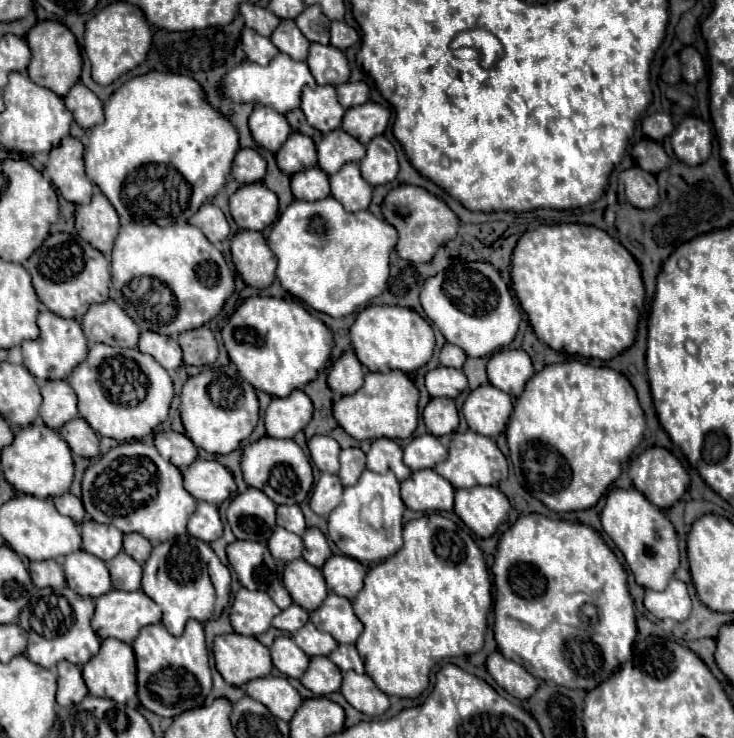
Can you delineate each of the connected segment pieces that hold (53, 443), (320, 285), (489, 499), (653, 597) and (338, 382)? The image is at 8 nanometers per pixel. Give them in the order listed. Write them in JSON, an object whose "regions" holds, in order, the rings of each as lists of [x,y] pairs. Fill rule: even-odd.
{"regions":[[[[31,424],[15,434],[13,444],[5,446],[1,452],[1,470],[17,492],[37,498],[53,498],[65,494],[73,482],[73,460],[67,442],[63,442],[55,430],[43,424]]],[[[323,198],[317,202],[295,200],[279,216],[269,234],[269,248],[277,256],[277,278],[281,286],[295,298],[309,304],[313,310],[329,314],[333,318],[349,316],[359,306],[365,306],[371,298],[377,298],[387,286],[389,278],[389,254],[395,248],[397,234],[393,226],[387,226],[383,218],[371,212],[347,214],[335,198]]],[[[475,486],[455,492],[455,514],[479,538],[491,538],[509,514],[507,496],[493,486]]],[[[671,580],[665,590],[645,592],[645,608],[659,620],[671,618],[677,622],[685,622],[691,614],[691,598],[687,594],[687,586],[681,580]]],[[[353,350],[341,354],[341,358],[333,362],[327,374],[327,386],[333,390],[337,398],[349,396],[355,390],[359,390],[359,386],[363,386],[363,366],[355,358]]]]}

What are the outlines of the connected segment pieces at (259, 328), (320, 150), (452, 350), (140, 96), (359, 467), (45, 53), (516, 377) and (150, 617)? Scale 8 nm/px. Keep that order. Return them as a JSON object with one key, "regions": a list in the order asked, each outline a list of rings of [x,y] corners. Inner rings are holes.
{"regions":[[[[247,298],[225,324],[221,336],[239,374],[247,378],[253,388],[277,398],[285,398],[291,390],[313,382],[333,350],[331,330],[299,302],[283,298]]],[[[341,128],[333,130],[331,134],[325,134],[317,146],[317,166],[329,176],[335,174],[345,162],[359,162],[363,156],[365,146]]],[[[445,344],[441,354],[439,354],[439,360],[443,366],[449,366],[449,368],[463,368],[467,356],[465,352],[459,348],[459,346],[451,346],[451,344]]],[[[149,72],[133,78],[117,90],[105,106],[105,122],[91,130],[89,146],[85,148],[87,176],[117,210],[121,224],[183,224],[195,210],[211,200],[227,182],[231,174],[231,158],[239,150],[239,134],[229,120],[225,120],[203,98],[201,86],[181,74]]],[[[347,448],[339,454],[339,478],[343,486],[351,486],[359,480],[361,472],[365,470],[365,452],[359,448]]],[[[45,20],[45,22],[37,22],[29,30],[25,40],[27,40],[29,50],[31,50],[31,62],[27,66],[27,74],[29,74],[31,82],[35,82],[37,86],[49,88],[51,92],[55,92],[57,96],[63,98],[69,92],[69,88],[79,80],[81,66],[83,66],[81,50],[77,46],[75,36],[61,22]]],[[[499,350],[497,354],[491,356],[491,360],[487,364],[487,376],[495,388],[517,398],[523,392],[525,382],[533,376],[533,364],[531,364],[531,358],[523,350]]],[[[111,590],[105,596],[97,598],[95,614],[91,618],[91,628],[99,638],[117,638],[121,642],[131,644],[143,626],[159,624],[159,622],[161,622],[161,610],[155,602],[151,602],[151,598],[147,598],[147,594],[143,594],[141,590],[137,592]]]]}

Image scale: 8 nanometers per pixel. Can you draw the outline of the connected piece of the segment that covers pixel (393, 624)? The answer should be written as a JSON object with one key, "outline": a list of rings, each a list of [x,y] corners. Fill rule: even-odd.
{"outline":[[[431,514],[431,516],[423,516],[423,518],[417,518],[417,520],[411,520],[405,524],[403,528],[403,548],[379,562],[377,566],[373,566],[369,572],[367,572],[367,578],[365,578],[365,586],[363,590],[357,594],[355,602],[353,602],[353,610],[355,610],[355,616],[361,620],[363,624],[363,632],[361,636],[357,638],[357,650],[359,650],[359,656],[363,658],[363,664],[365,664],[365,672],[371,676],[371,680],[379,686],[379,690],[383,690],[387,696],[399,696],[399,698],[419,698],[423,694],[423,690],[427,690],[429,686],[429,670],[443,658],[451,658],[451,656],[469,656],[469,654],[475,654],[481,650],[483,646],[483,636],[485,636],[485,630],[487,630],[487,612],[491,608],[491,578],[489,578],[489,572],[487,572],[487,566],[485,566],[485,558],[483,558],[483,552],[479,550],[479,546],[475,544],[475,540],[459,530],[459,526],[439,514]]]}

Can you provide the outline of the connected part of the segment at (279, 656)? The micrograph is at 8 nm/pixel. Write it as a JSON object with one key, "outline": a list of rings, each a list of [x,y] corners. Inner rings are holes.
{"outline":[[[289,636],[275,638],[271,646],[271,658],[273,666],[289,678],[301,678],[309,664],[309,656],[303,654],[303,650],[299,650],[299,646],[295,646]]]}

